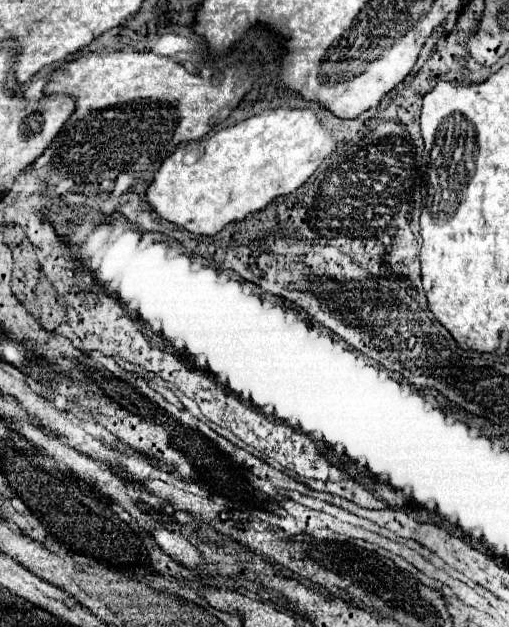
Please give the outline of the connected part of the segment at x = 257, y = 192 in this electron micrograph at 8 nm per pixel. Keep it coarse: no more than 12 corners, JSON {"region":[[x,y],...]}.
{"region":[[311,109],[181,145],[145,201],[193,235],[289,195],[333,153]]}

